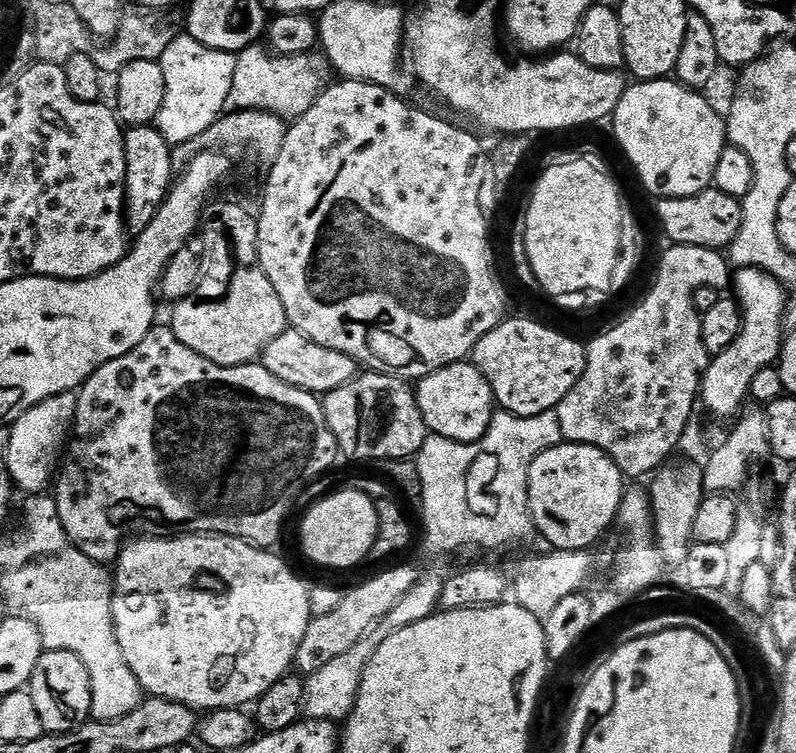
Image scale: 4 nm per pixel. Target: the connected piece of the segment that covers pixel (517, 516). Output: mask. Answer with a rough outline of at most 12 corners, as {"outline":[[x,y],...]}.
{"outline":[[555,412],[429,435],[414,460],[432,552],[533,535],[528,471]]}

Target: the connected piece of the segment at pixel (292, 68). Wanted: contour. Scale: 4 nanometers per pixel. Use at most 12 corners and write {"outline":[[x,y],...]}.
{"outline":[[314,50],[237,53],[224,113],[295,120],[331,81]]}

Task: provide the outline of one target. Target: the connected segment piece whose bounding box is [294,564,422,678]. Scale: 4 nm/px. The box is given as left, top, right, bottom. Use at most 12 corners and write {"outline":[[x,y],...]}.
{"outline":[[400,564],[313,616],[295,671],[307,678],[357,644],[420,581]]}

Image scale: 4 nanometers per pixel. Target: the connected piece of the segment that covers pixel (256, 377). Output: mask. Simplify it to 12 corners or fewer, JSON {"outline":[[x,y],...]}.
{"outline":[[171,327],[80,385],[72,545],[279,542],[338,457],[321,397]]}

